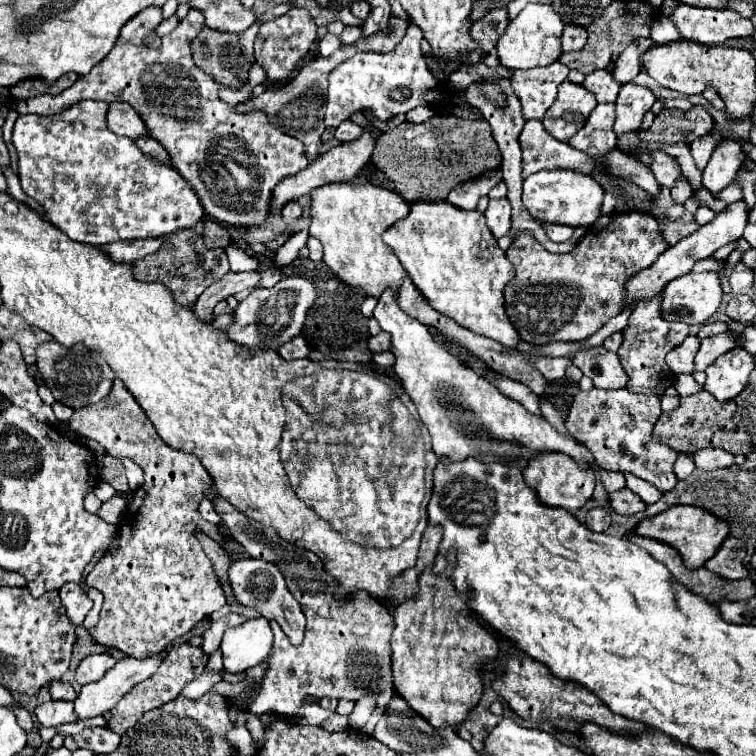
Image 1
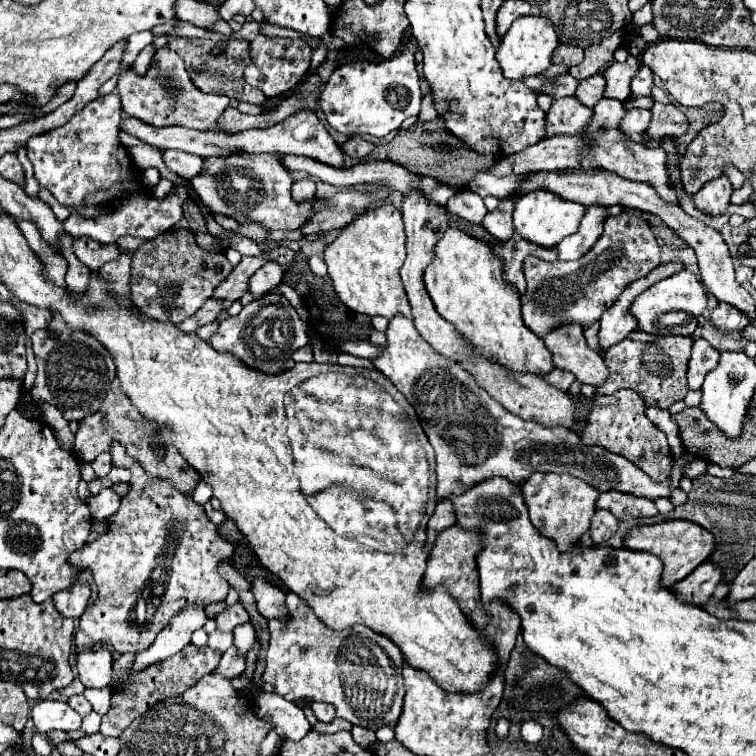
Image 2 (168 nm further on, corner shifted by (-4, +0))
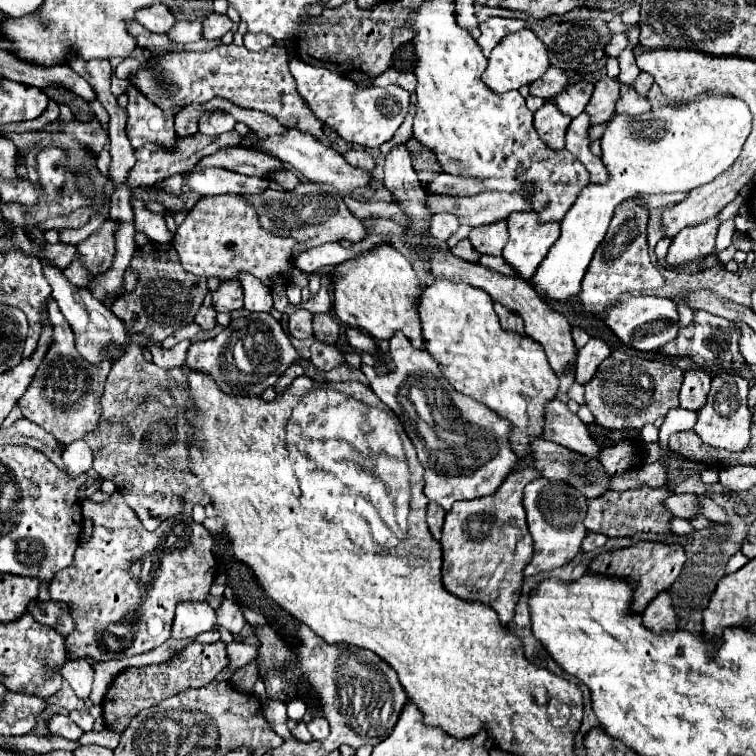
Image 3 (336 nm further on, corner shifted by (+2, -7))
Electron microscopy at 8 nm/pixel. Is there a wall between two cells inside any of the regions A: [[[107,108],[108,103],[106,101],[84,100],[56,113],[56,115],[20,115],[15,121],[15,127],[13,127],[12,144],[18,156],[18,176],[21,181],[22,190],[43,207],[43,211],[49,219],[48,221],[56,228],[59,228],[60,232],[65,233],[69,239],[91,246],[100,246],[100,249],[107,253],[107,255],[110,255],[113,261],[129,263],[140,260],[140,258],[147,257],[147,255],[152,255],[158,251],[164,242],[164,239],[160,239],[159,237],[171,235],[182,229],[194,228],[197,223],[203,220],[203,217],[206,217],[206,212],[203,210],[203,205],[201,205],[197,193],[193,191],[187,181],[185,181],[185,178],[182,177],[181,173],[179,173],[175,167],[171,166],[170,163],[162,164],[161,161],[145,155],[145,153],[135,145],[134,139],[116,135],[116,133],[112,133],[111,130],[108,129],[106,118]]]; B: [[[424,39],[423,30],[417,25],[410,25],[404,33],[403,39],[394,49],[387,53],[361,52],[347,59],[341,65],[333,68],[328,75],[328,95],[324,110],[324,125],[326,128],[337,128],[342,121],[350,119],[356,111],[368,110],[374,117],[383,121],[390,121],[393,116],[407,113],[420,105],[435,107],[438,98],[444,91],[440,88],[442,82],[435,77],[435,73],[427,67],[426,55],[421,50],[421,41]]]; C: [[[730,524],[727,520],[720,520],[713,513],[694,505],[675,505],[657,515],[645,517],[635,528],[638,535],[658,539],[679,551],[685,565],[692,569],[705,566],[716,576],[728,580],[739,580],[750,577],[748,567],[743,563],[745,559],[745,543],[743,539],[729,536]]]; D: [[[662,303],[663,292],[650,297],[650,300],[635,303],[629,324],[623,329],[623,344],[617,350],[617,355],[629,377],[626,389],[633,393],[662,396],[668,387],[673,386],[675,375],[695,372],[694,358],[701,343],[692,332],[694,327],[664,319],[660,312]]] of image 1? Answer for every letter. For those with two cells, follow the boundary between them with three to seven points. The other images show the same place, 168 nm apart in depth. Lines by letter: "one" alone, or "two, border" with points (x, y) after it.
A: two, border (158, 238), (121, 239), (100, 246)
B: one
C: two, border (728, 535), (722, 541), (715, 554), (703, 565)
D: two, border (692, 332), (664, 356), (667, 367), (675, 374)

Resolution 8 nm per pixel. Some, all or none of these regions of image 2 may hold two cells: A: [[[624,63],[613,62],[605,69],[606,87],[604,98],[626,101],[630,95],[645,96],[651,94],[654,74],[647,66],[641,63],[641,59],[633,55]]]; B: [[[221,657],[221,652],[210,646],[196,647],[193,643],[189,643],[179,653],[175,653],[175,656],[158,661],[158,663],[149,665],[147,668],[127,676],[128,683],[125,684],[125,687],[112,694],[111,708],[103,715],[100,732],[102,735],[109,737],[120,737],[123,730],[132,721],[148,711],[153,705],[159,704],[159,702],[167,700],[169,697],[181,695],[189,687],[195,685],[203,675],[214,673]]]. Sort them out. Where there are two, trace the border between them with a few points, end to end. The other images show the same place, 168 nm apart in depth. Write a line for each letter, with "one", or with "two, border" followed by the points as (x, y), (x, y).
A: two, border (641, 63), (630, 79), (629, 89), (632, 94)
B: one

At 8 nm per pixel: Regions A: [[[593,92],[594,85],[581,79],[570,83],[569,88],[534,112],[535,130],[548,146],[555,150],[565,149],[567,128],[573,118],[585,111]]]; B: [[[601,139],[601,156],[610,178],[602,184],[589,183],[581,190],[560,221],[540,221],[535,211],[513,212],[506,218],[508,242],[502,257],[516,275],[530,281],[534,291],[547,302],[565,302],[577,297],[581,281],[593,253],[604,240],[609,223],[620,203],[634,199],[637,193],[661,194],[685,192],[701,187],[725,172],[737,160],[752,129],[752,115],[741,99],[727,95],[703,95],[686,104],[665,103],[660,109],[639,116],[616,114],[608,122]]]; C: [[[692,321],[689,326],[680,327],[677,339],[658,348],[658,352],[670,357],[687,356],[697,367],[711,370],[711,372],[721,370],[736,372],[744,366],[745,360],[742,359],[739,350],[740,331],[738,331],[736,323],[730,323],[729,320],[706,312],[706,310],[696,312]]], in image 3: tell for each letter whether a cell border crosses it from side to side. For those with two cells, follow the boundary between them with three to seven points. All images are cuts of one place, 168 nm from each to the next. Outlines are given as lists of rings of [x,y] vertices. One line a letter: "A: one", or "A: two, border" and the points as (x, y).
A: two, border (553, 100), (561, 111), (572, 118)
B: two, border (560, 221), (558, 237), (532, 274), (530, 280)
C: one

